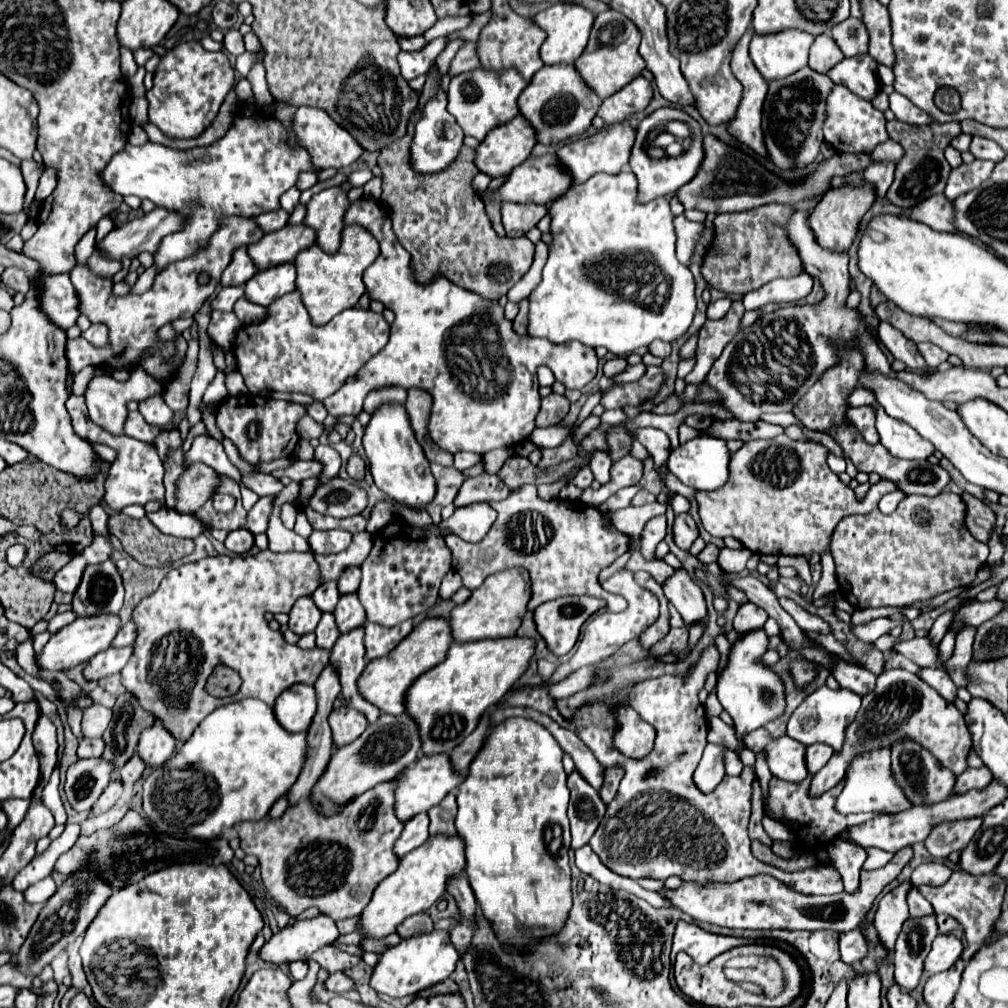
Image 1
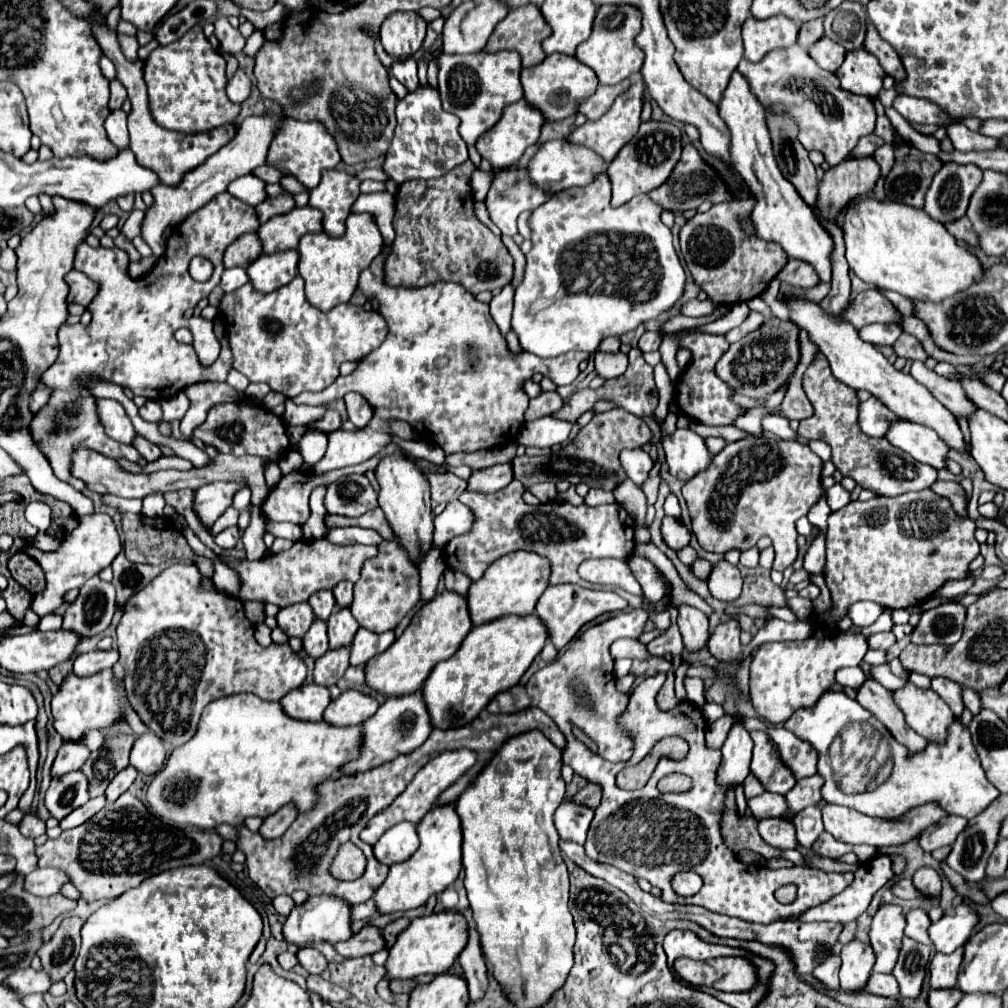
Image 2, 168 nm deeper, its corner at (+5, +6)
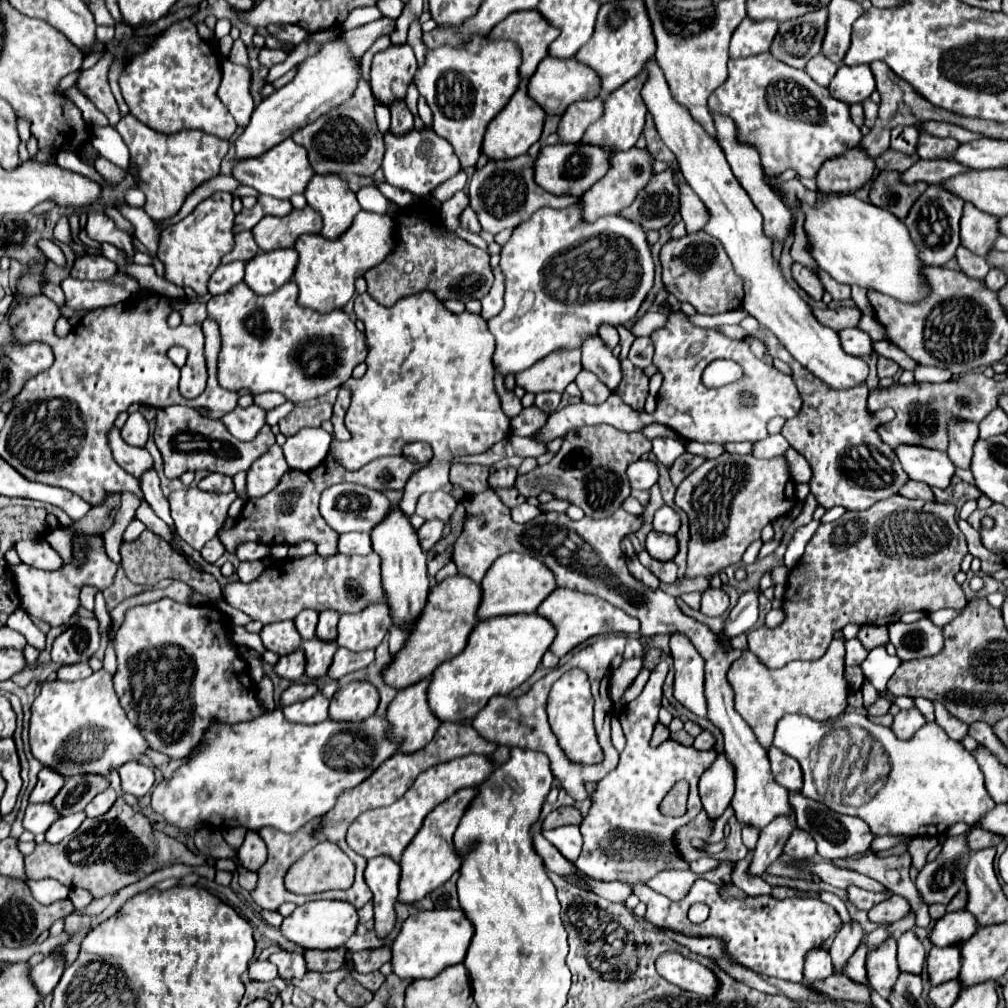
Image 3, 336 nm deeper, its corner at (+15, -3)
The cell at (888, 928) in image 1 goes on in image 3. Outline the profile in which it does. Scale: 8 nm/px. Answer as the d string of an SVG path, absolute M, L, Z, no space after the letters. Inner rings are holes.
M884 940L876 950L866 956L866 972L868 984L878 994L882 994L882 998L888 998L892 992L892 984L900 974L896 960L896 940Z

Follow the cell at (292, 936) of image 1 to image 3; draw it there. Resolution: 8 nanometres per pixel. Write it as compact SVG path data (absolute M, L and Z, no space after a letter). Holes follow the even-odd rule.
M314 900L298 906L290 916L284 918L280 932L286 940L306 948L306 950L334 950L346 944L358 926L358 914L350 904L340 900Z

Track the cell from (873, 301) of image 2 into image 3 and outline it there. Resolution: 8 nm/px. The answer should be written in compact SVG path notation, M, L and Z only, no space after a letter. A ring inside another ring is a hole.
M842 306L842 308L836 308L836 310L820 310L820 308L814 308L812 310L816 320L820 320L824 326L830 326L832 330L840 332L844 328L854 328L858 326L860 318L862 318L862 312L854 306L854 308L848 308L848 306Z

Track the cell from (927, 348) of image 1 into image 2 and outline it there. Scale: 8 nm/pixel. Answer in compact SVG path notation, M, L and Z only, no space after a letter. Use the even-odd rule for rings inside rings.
M902 333L898 337L898 341L892 345L894 353L898 357L904 357L904 359L910 359L910 361L926 361L926 351L922 349L922 345L912 337L912 335L906 335Z

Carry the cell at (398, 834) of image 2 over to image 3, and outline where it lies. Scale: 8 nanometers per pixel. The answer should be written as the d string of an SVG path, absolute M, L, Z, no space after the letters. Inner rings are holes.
M380 854L376 858L368 860L368 866L364 870L364 878L368 888L374 894L374 928L380 938L384 938L394 922L394 902L398 896L398 880L400 880L400 866L386 854Z

